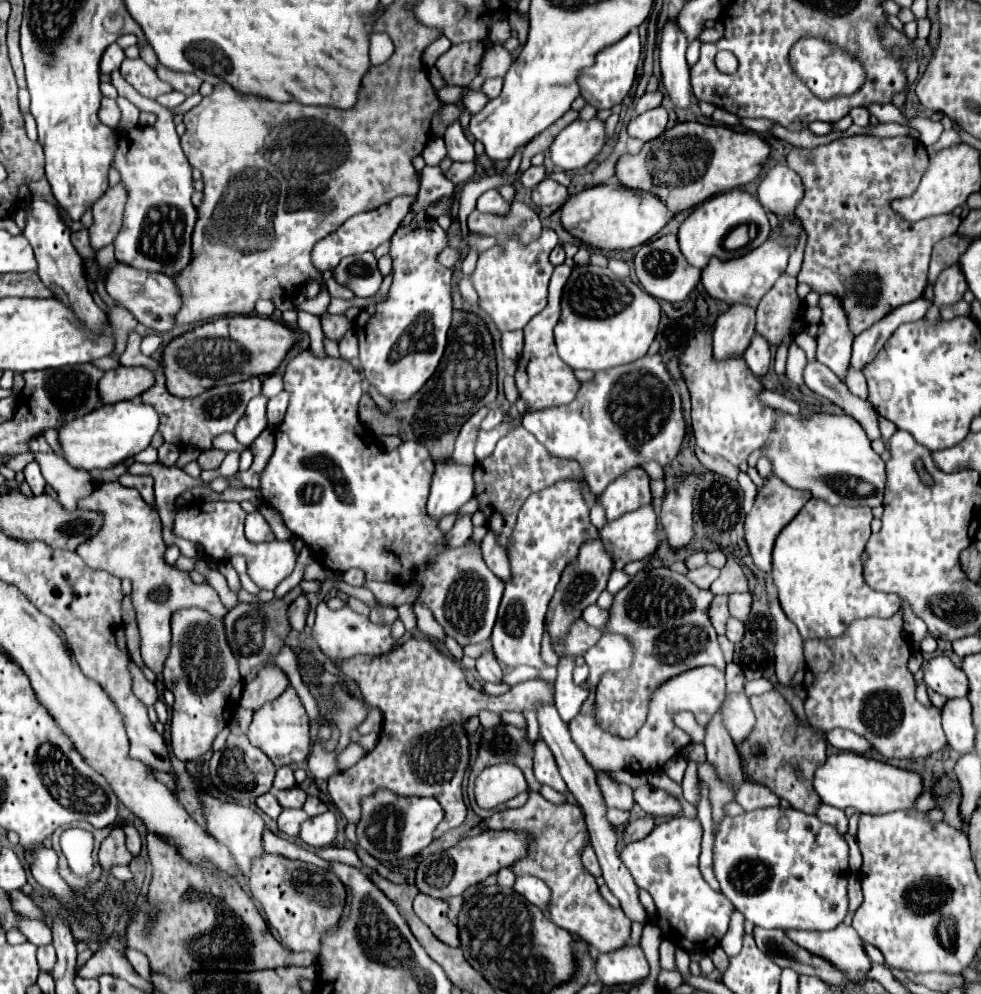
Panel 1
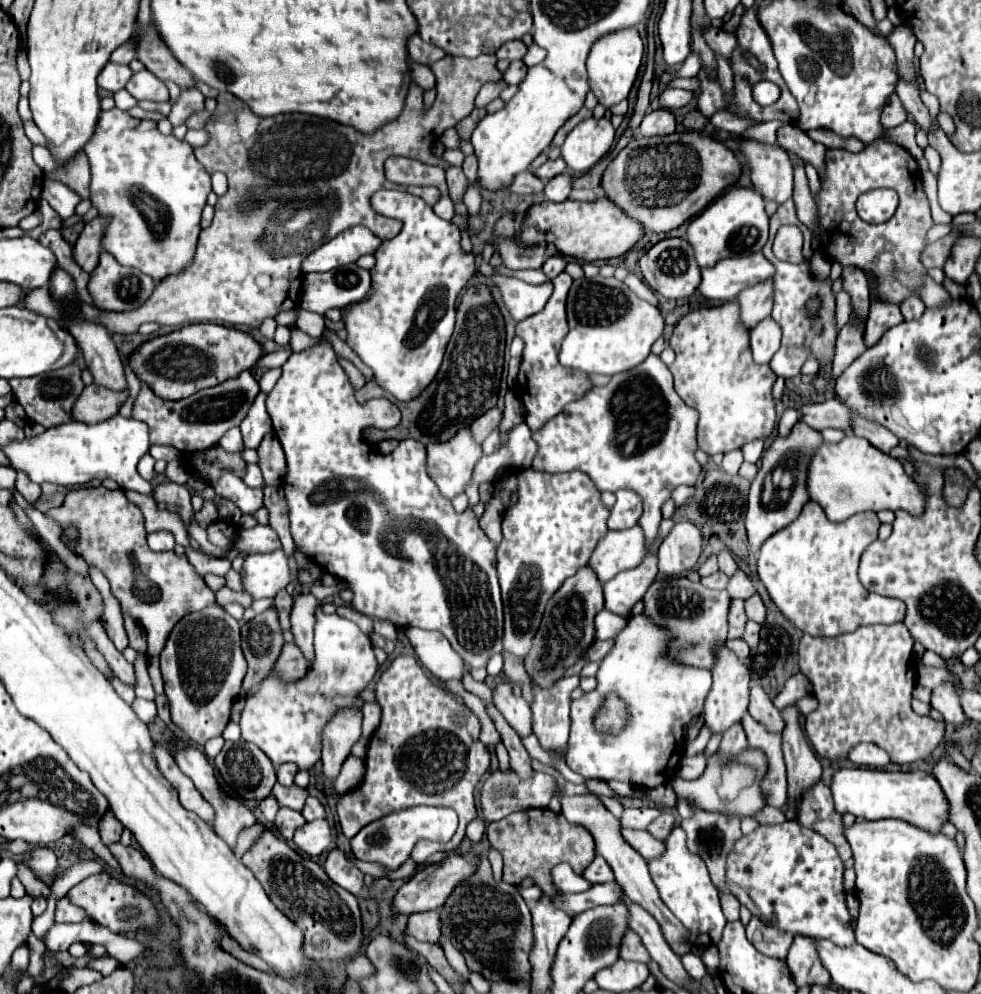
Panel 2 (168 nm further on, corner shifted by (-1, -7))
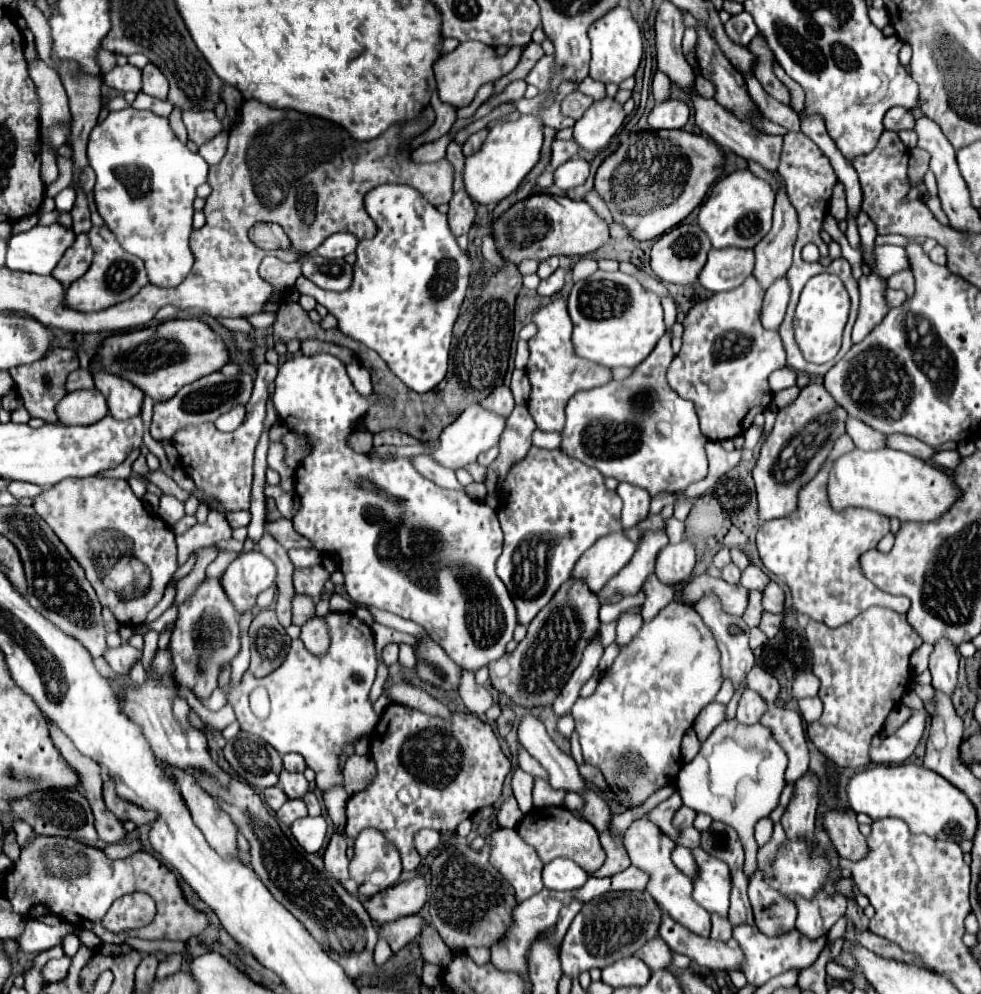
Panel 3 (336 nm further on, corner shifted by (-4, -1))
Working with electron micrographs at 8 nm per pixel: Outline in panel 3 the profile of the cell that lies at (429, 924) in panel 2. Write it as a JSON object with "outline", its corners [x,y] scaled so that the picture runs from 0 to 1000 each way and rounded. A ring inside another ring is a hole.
{"outline":[[[416,921],[416,923],[408,923],[404,927],[391,929],[389,931],[389,941],[396,947],[396,951],[400,953],[400,957],[404,959],[406,955],[410,955],[412,951],[420,949],[420,945],[430,939],[438,929],[428,923],[428,921]]]}

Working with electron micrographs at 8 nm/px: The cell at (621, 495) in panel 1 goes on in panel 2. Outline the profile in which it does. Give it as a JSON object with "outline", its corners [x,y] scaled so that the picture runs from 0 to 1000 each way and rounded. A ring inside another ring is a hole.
{"outline":[[[629,494],[629,506],[623,512],[621,518],[621,532],[641,532],[645,528],[649,528],[655,510],[653,510],[653,502],[649,502],[649,498],[645,498],[645,494]]]}

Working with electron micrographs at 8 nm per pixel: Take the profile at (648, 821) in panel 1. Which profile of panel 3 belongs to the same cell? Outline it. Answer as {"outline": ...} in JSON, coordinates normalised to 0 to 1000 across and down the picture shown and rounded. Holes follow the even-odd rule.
{"outline":[[[695,810],[695,812],[689,816],[689,820],[687,820],[687,824],[685,824],[685,830],[687,830],[691,836],[693,836],[693,834],[699,834],[699,832],[705,830],[707,822],[709,822],[709,816],[705,816],[705,814],[701,814],[701,812]]]}

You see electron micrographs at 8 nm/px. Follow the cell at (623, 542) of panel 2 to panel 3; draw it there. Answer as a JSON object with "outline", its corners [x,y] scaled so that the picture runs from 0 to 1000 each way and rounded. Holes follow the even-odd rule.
{"outline":[[[636,534],[614,540],[599,552],[587,566],[583,578],[595,582],[606,597],[610,597],[620,582],[624,582],[648,556],[648,546],[638,540]]]}

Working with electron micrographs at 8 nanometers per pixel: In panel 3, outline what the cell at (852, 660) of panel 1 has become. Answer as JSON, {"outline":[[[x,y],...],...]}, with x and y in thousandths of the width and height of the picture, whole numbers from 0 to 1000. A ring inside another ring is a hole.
{"outline":[[[899,611],[883,613],[873,623],[852,633],[846,633],[834,625],[826,625],[822,631],[822,641],[828,653],[828,677],[838,687],[834,701],[840,707],[840,717],[836,719],[836,723],[828,725],[822,733],[824,743],[832,749],[832,754],[842,764],[852,768],[854,772],[869,772],[869,774],[883,772],[887,768],[885,752],[889,743],[901,733],[903,721],[913,709],[917,709],[917,703],[922,695],[926,693],[926,685],[930,681],[928,659],[934,651],[940,649],[940,643],[934,641],[932,633],[924,625],[924,619],[917,619]]]}

